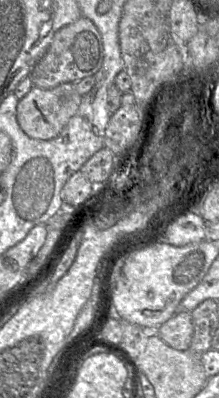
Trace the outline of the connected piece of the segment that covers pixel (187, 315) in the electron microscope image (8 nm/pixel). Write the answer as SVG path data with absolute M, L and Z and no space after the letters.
M187 311L176 312L170 319L161 324L157 330L149 331L157 332L157 335L170 347L176 350L189 350L192 334L193 334L193 325L191 321L191 313Z

